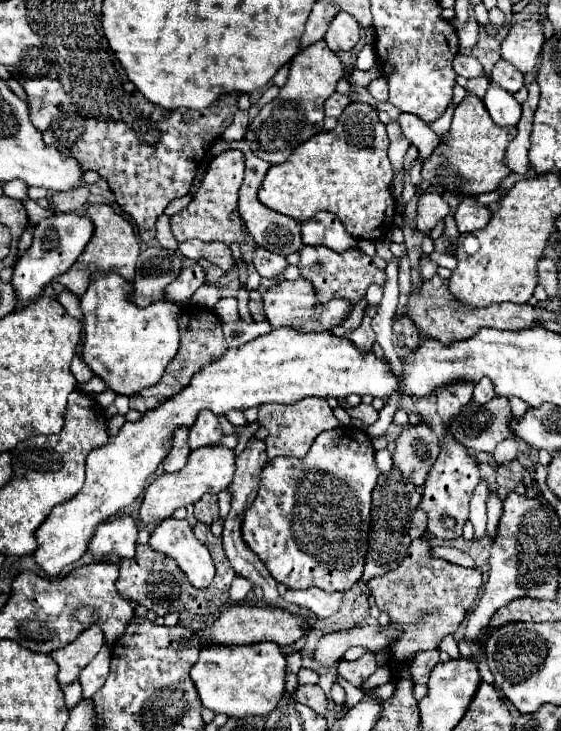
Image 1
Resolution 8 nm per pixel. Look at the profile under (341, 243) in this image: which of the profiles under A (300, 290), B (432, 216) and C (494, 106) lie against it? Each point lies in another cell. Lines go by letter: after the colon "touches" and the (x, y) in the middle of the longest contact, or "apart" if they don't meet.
A: apart
B: apart
C: apart

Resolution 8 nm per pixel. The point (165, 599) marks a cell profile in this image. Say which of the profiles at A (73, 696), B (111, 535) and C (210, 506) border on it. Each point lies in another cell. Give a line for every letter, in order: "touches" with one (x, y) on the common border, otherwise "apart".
A: apart
B: touches (134, 554)
C: touches (203, 522)

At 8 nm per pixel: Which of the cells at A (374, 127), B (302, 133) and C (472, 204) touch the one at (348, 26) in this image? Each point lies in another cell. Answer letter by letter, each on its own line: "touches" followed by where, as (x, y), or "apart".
A: apart
B: touches (327, 47)
C: apart

